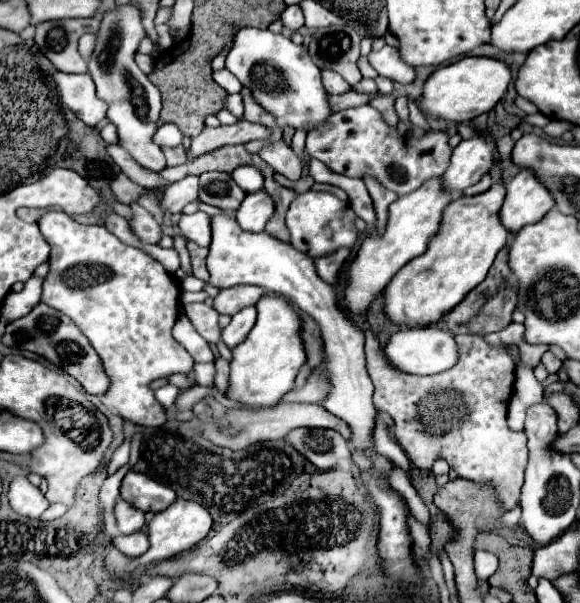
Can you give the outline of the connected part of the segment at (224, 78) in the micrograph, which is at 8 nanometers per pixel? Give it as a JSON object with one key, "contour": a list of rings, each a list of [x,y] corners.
{"contour":[[[226,68],[214,72],[214,80],[228,92],[228,94],[234,94],[234,92],[240,92],[242,90],[242,84],[234,78],[234,74],[230,74]]]}

